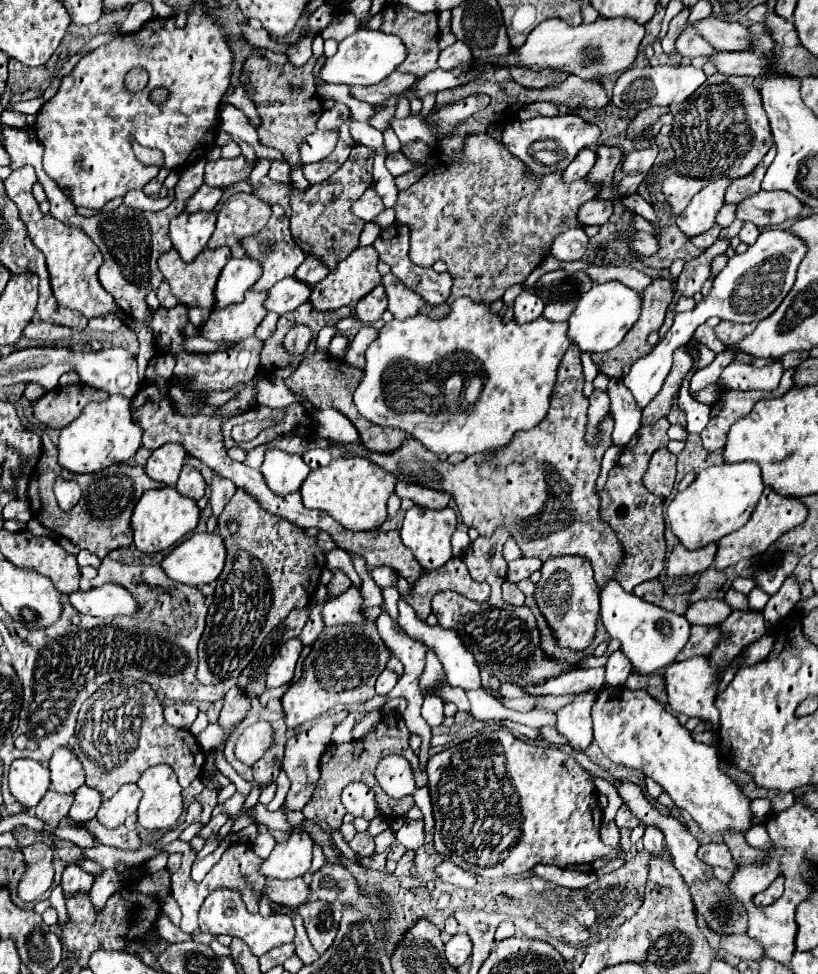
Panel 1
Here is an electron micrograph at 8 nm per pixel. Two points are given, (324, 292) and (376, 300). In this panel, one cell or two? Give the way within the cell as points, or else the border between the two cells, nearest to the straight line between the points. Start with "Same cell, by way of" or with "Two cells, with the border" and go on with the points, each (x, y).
Two cells, with the border (354, 306), (360, 300), (363, 300), (363, 297), (371, 293), (377, 285), (381, 284)

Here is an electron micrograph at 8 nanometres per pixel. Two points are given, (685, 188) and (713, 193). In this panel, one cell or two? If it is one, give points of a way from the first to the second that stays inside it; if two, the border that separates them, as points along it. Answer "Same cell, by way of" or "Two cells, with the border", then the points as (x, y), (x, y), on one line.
Two cells, with the border (675, 217), (683, 213), (691, 199), (703, 187), (706, 187), (708, 182)

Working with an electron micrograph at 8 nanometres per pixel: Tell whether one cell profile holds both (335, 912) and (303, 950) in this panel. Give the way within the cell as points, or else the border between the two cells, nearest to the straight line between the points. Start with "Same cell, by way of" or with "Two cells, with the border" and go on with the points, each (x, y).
Two cells, with the border (297, 910), (303, 918), (309, 941), (320, 956)

